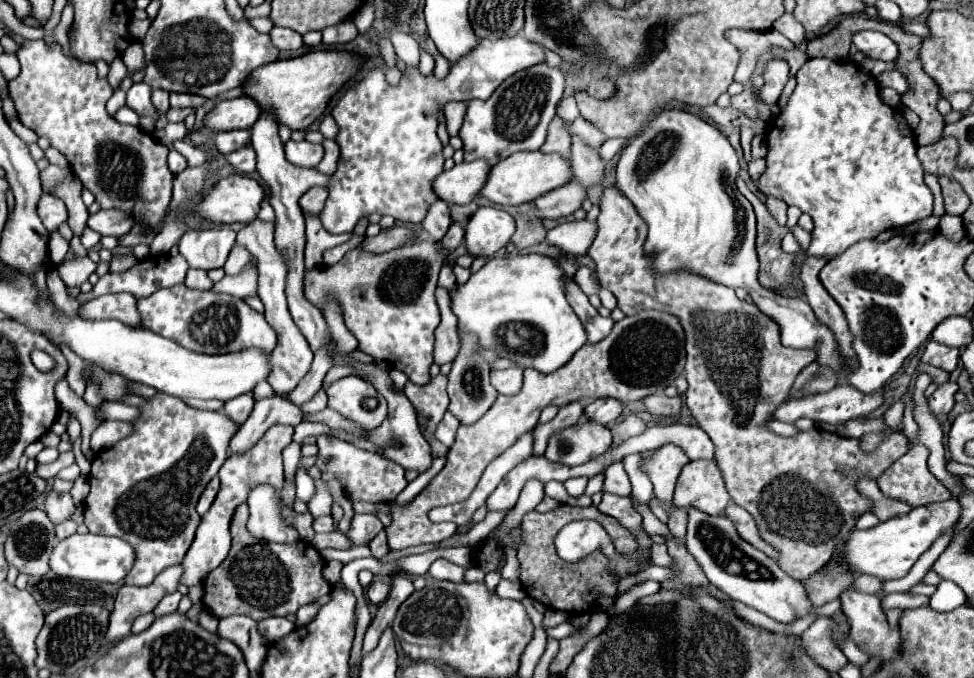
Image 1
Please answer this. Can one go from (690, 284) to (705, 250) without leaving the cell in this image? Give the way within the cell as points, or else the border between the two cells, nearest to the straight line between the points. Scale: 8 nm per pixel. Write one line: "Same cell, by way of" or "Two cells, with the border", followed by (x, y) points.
Two cells, with the border (653, 271), (655, 276), (664, 276), (674, 271), (687, 271), (688, 273), (700, 275), (700, 277), (705, 277), (720, 285), (732, 288)

